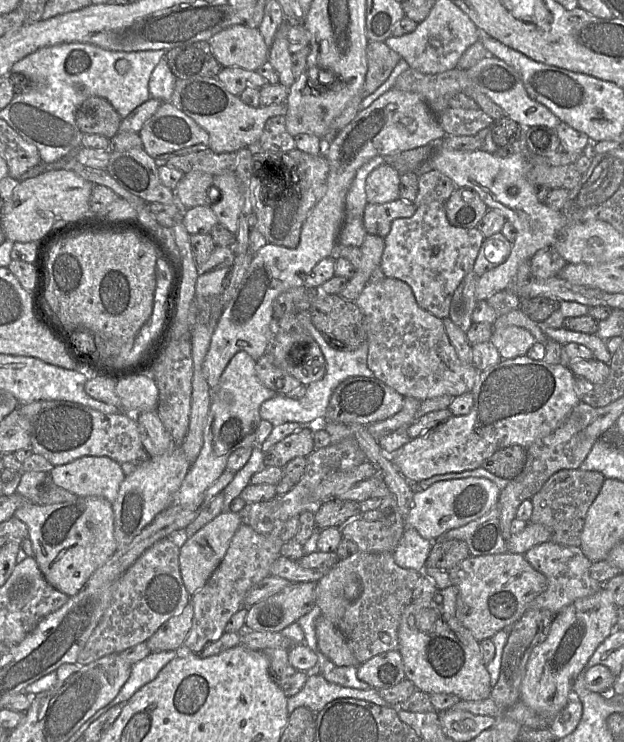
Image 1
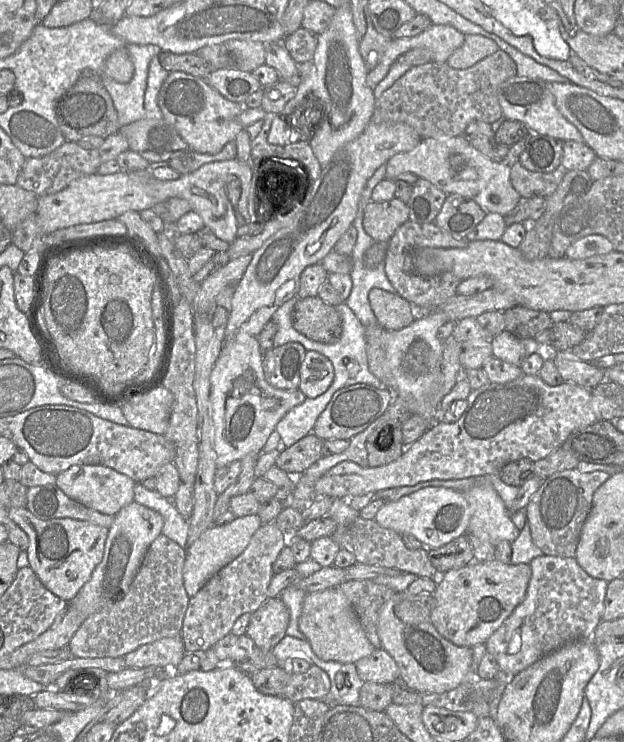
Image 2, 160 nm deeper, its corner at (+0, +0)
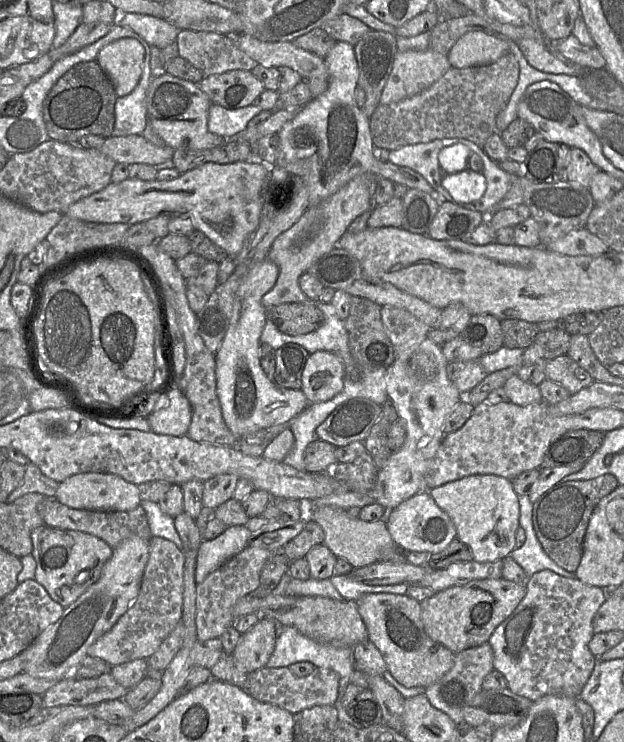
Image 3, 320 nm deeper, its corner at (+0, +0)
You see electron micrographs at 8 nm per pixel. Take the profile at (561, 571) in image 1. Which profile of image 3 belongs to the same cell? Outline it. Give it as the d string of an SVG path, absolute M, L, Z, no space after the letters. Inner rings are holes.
M541 570L530 576L524 598L511 615L498 625L488 641L493 650L494 669L504 675L508 688L531 701L545 695L579 698L597 660L588 647L594 635L593 618L607 596L608 590L551 570Z

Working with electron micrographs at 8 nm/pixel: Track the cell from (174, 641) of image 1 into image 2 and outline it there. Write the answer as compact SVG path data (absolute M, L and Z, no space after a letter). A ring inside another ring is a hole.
M180 634L143 645L124 656L124 659L127 667L132 669L171 670L177 667L185 654L185 647Z

